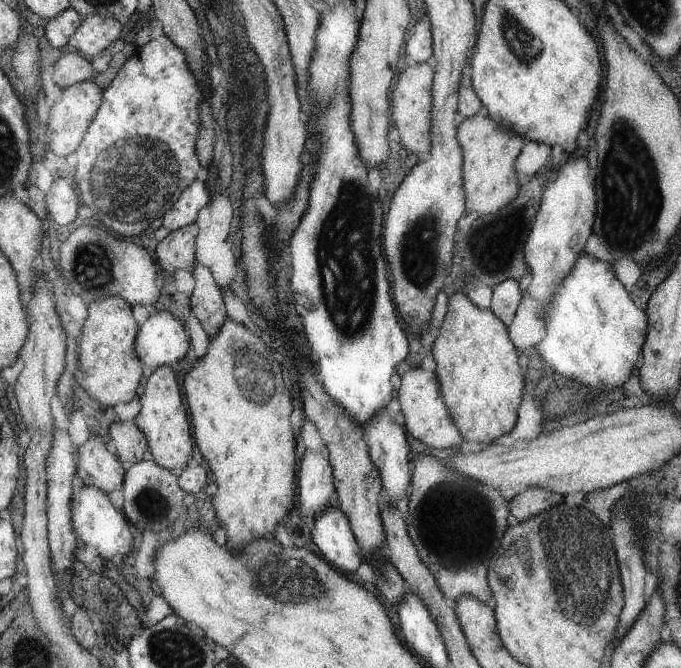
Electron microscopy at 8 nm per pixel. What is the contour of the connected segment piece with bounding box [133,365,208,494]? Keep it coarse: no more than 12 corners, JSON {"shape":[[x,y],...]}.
{"shape":[[159,366],[140,394],[133,421],[150,460],[177,473],[196,494],[208,470],[196,463],[180,386]]}

